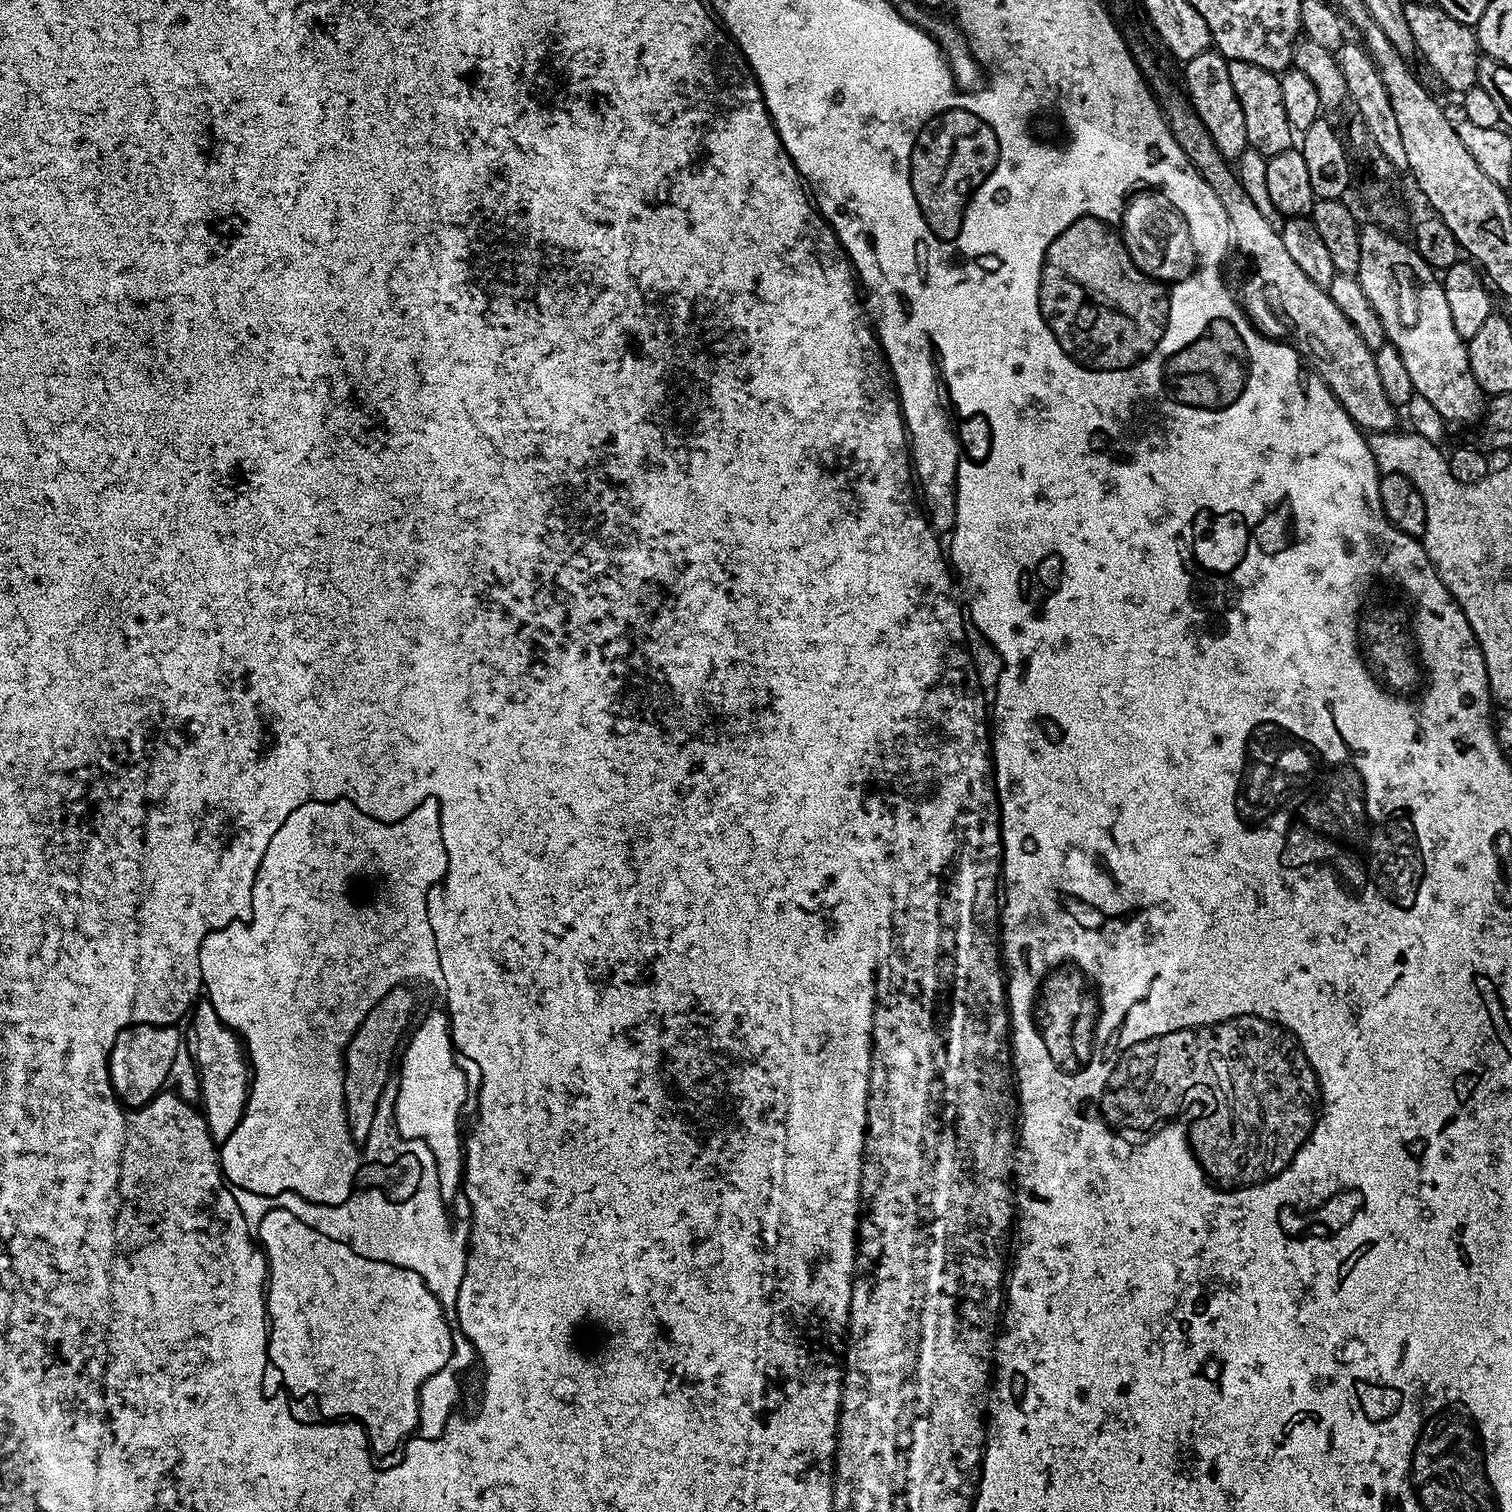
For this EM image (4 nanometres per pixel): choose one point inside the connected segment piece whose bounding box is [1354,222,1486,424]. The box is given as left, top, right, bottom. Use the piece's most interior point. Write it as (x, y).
(1408, 295)

